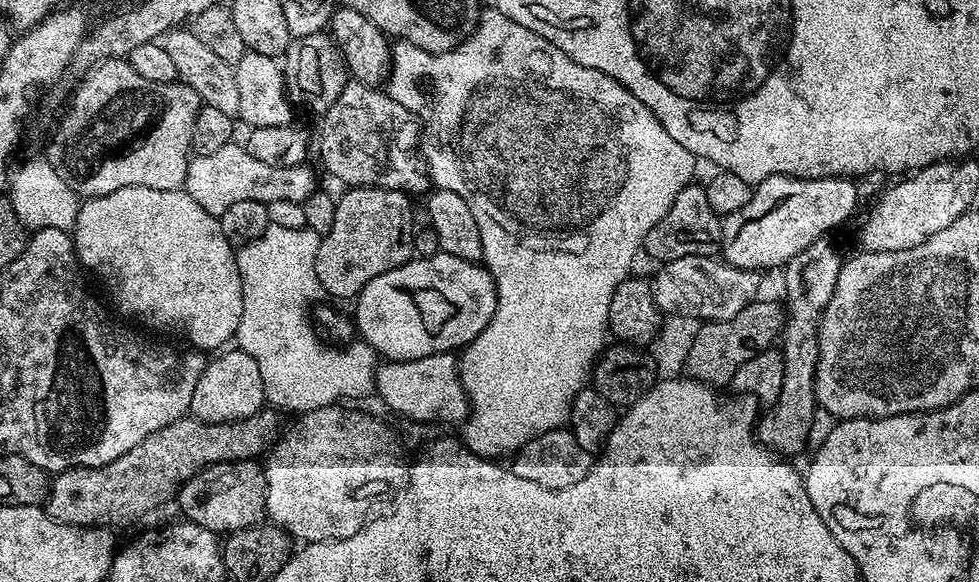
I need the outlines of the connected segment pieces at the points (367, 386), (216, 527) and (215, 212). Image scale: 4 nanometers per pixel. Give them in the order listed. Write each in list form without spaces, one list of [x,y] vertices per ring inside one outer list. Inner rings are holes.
[[[269,224],[258,239],[249,244],[239,245],[236,252],[236,265],[242,282],[242,318],[234,337],[239,351],[250,354],[258,362],[258,374],[262,374],[265,401],[273,409],[286,408],[295,414],[325,408],[336,404],[343,396],[372,396],[374,392],[374,365],[377,353],[363,342],[355,342],[339,352],[320,344],[312,324],[308,321],[308,300],[322,296],[322,289],[316,277],[316,255],[321,233],[310,230],[290,229]]]
[[[259,459],[239,460],[229,464],[211,464],[190,478],[178,493],[183,519],[190,524],[206,526],[217,534],[252,528],[266,516],[266,478]]]
[[[228,142],[214,154],[205,156],[193,155],[188,162],[186,178],[182,185],[182,191],[202,210],[206,210],[211,216],[219,218],[226,214],[234,202],[262,202],[269,204],[275,201],[289,201],[303,204],[304,200],[317,191],[316,176],[308,169],[307,163],[298,166],[266,166],[266,162],[258,162],[248,152],[247,147]]]

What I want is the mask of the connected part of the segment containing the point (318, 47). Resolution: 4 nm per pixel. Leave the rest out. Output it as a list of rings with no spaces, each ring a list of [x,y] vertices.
[[[318,30],[309,36],[293,39],[282,60],[286,96],[293,105],[304,103],[310,111],[322,114],[334,106],[338,94],[349,82],[348,67],[340,47],[327,31]]]

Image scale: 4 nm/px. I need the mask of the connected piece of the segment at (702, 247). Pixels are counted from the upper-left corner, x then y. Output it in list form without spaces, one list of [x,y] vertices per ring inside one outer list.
[[[693,182],[674,198],[670,210],[650,230],[650,234],[644,236],[643,251],[649,252],[657,262],[665,262],[687,256],[715,257],[721,251],[720,230],[722,227],[721,217],[710,206],[710,198],[706,198],[704,184]]]

